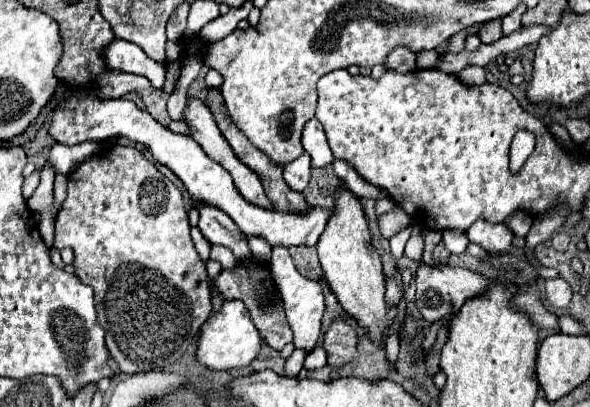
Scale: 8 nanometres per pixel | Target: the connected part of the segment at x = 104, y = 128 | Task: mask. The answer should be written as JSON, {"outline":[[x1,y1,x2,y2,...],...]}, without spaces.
{"outline":[[75,93,71,99,63,101,53,111,49,133,53,135,55,141,65,143,65,145,77,145,77,143,83,143,89,139,103,141,109,137,125,137,129,141,139,141,139,143,147,145,151,149,155,161,159,161,161,165,167,165,183,181,183,185,187,187,189,195,195,201,221,209,235,221,235,225,247,237,249,235,261,237,271,247,275,247,275,245,283,245,283,247,317,245,319,233,325,229,327,217,331,215,331,209,319,209,319,207,313,207,309,211,309,215,305,215,305,217,297,217,293,213,277,213,271,209,261,209,261,207,251,205,237,193,231,175,221,165,217,165,213,159,209,159,205,155,205,151,199,149,199,145,191,137,169,131,167,127,157,123,147,111,139,109,129,99,107,101,107,99,99,99,95,93]]}

